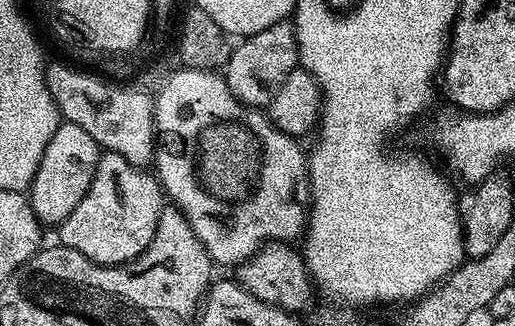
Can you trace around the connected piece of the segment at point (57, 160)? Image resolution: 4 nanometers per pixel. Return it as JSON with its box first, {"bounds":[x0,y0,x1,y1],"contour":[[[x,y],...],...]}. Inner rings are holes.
{"bounds":[30,120,102,227],"contour":[[[65,120],[54,131],[50,143],[46,143],[46,151],[42,155],[42,163],[38,163],[36,177],[32,181],[30,200],[34,207],[34,215],[41,226],[58,227],[82,203],[86,191],[90,191],[90,183],[96,174],[102,149],[88,131]]]}

